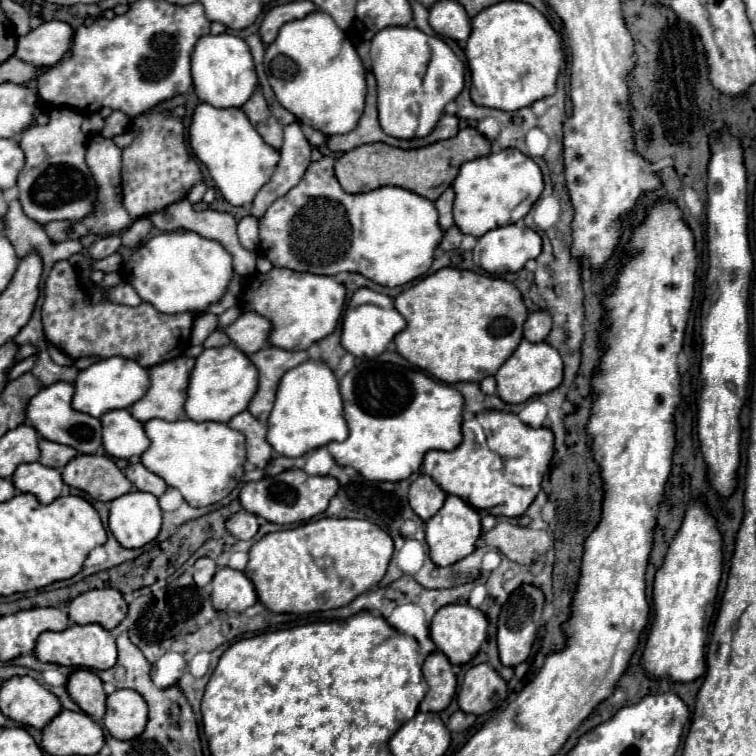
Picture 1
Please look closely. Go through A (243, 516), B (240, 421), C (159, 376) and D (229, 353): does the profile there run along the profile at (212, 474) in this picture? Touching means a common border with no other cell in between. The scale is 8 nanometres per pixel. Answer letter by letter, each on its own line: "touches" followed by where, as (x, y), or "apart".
A: apart
B: touches (244, 440)
C: touches (163, 419)
D: touches (204, 421)

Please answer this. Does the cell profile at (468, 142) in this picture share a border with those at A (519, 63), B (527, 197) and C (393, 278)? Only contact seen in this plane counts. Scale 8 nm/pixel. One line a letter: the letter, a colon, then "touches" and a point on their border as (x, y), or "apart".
A: apart
B: touches (467, 161)
C: touches (377, 187)

